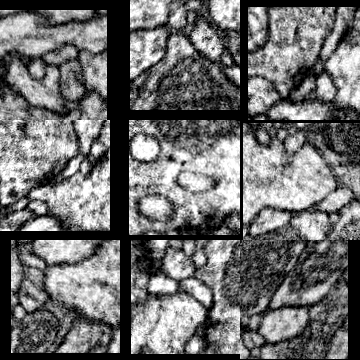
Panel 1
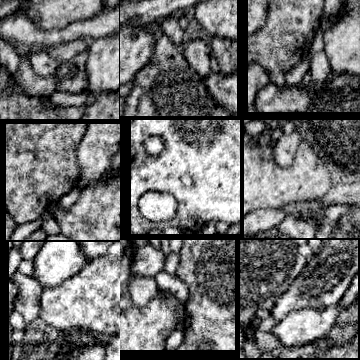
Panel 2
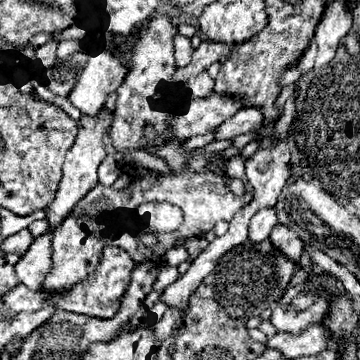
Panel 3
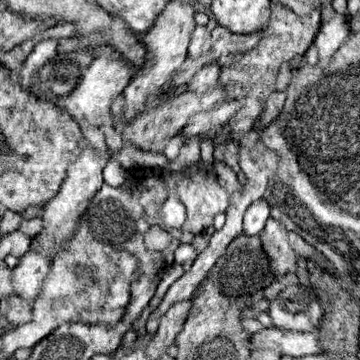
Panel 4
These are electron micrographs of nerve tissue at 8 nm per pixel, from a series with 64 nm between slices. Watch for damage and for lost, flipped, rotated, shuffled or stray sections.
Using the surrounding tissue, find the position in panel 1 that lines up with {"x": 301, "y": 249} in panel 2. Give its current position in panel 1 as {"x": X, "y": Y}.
{"x": 293, "y": 249}

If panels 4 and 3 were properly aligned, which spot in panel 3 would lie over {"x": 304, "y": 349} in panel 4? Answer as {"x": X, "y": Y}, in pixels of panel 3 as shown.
{"x": 303, "y": 350}

